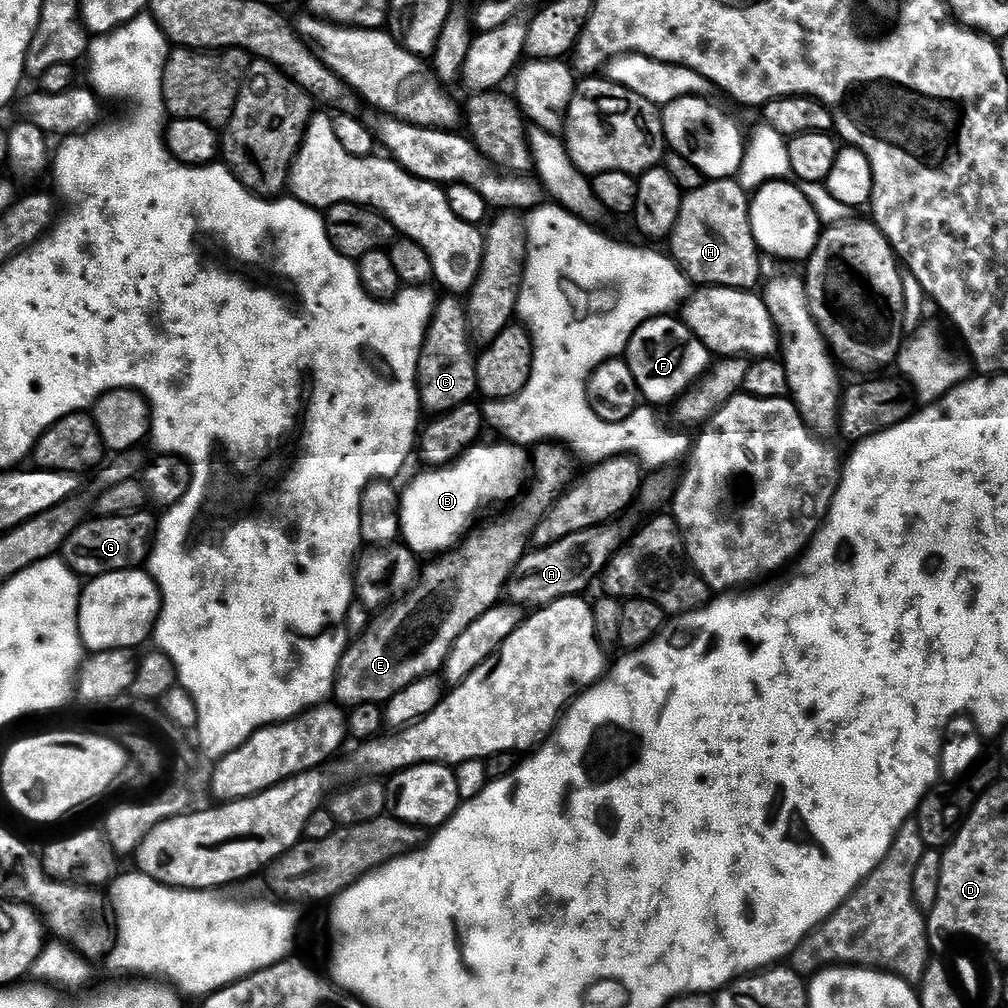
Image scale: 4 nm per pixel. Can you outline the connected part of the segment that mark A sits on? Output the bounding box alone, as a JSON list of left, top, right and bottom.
[506,526,618,610]

